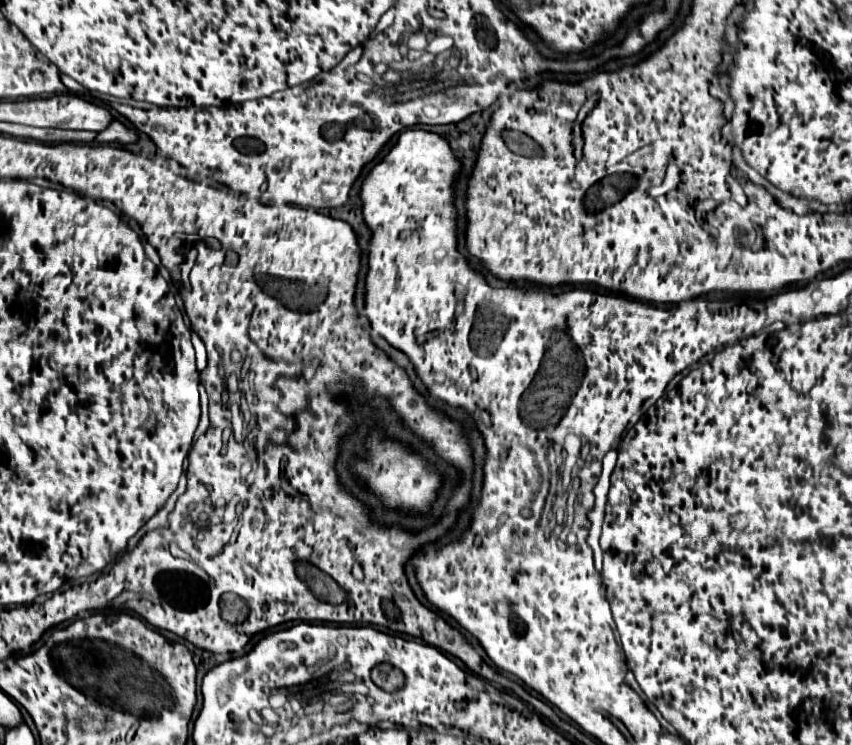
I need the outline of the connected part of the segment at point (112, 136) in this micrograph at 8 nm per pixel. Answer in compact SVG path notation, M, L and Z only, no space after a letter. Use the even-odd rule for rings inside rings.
M114 121L114 123L110 123L108 129L98 133L96 141L98 143L122 143L122 145L128 145L128 143L138 141L138 133L134 129L128 129L124 123Z

